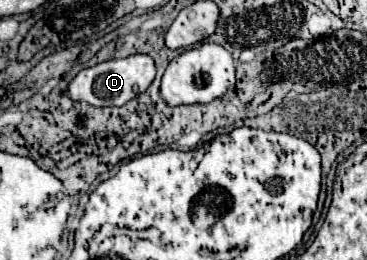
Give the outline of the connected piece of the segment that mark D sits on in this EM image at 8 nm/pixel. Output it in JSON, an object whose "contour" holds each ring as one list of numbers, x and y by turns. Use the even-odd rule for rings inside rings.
{"contour":[[145,54,127,56,121,60,107,60,95,64,93,68,81,70,69,84,69,96,77,102,87,102,91,106,123,106,131,98,139,96,155,80,155,64]]}

